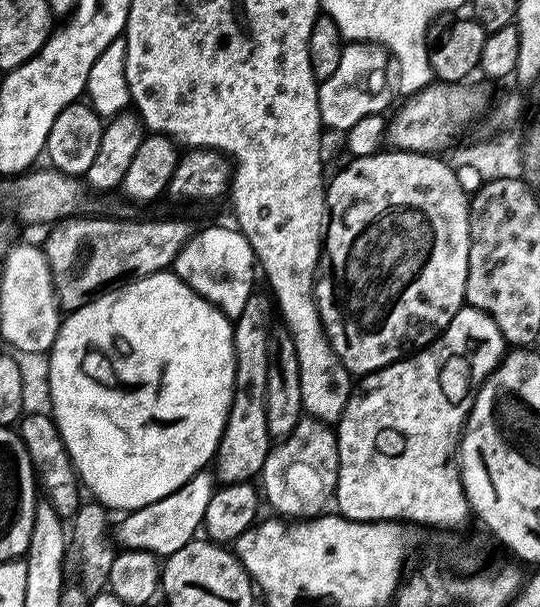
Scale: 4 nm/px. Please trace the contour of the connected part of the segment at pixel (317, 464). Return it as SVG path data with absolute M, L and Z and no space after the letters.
M303 416L289 436L272 444L261 474L261 493L283 519L314 519L334 498L339 478L339 452L335 429L326 421Z

